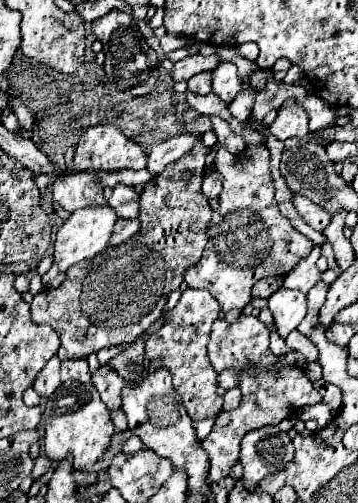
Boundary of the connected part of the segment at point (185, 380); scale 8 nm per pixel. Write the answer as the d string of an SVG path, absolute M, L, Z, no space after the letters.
M188 288L182 292L182 298L178 306L170 312L166 312L168 322L154 332L146 342L146 356L150 360L160 358L162 366L168 366L168 370L174 376L174 390L180 394L186 412L192 420L204 420L204 418L216 418L222 412L222 396L218 396L216 386L216 372L212 370L208 356L206 356L206 344L210 326L214 320L218 320L222 308L218 300L208 290L192 290Z

